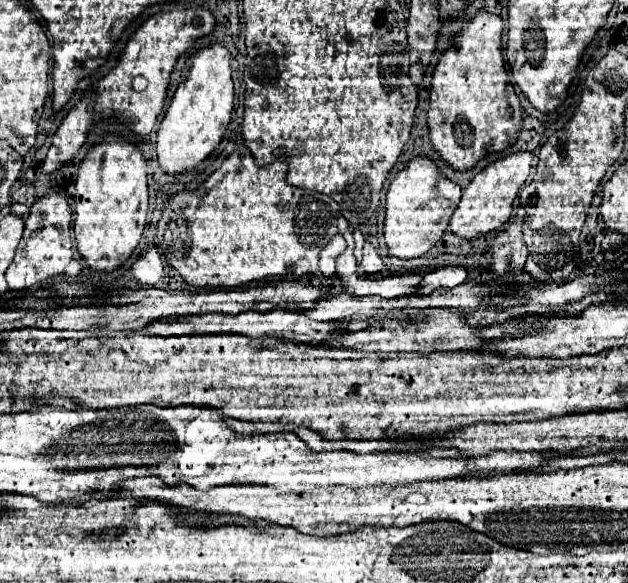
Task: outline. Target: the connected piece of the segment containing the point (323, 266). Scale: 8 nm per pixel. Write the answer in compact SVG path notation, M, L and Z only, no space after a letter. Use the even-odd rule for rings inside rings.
M338 233L336 237L332 237L332 241L328 241L328 245L320 251L320 273L324 277L332 277L336 273L336 257L340 253L344 253L346 249L346 241L344 237Z

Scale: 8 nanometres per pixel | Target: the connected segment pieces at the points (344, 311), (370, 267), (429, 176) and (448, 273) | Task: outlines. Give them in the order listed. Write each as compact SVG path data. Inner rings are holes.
M338 293L322 297L308 315L316 321L332 321L350 315L376 315L380 309L378 297L356 297L350 293Z
M370 241L364 243L362 269L364 269L366 273L378 273L378 271L384 271L384 269L386 269L384 263L382 263L382 259L380 259L380 255L378 255L378 251L376 251L376 247L374 247Z
M414 157L404 169L392 179L386 191L386 219L384 219L384 239L394 257L412 259L430 251L430 247L440 241L442 233L448 229L448 221L460 201L460 185L446 179L436 161L430 157Z
M448 265L448 267L440 267L440 269L434 269L434 271L428 271L424 275L424 279L420 281L416 293L418 295L428 295L432 293L434 289L440 289L440 287L456 287L458 283L462 283L466 279L466 269L462 265Z

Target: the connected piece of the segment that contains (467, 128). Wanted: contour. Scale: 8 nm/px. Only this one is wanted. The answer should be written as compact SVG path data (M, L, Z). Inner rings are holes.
M486 9L476 11L472 19L464 21L462 31L454 35L456 47L450 47L440 53L440 61L436 63L434 73L432 73L430 109L428 109L430 141L432 141L432 147L442 155L442 159L460 171L474 167L476 161L482 159L484 155L502 151L518 139L518 131L522 123L522 109L520 109L520 99L504 67L502 29L504 29L504 21L500 17L488 13Z

